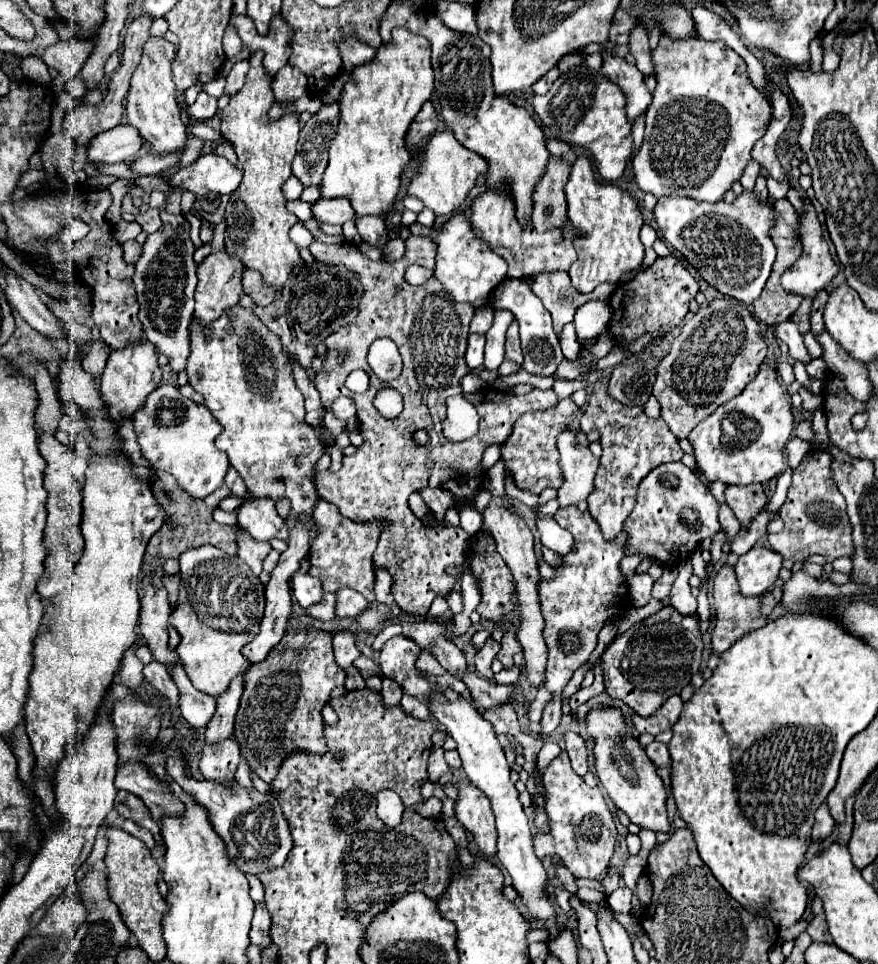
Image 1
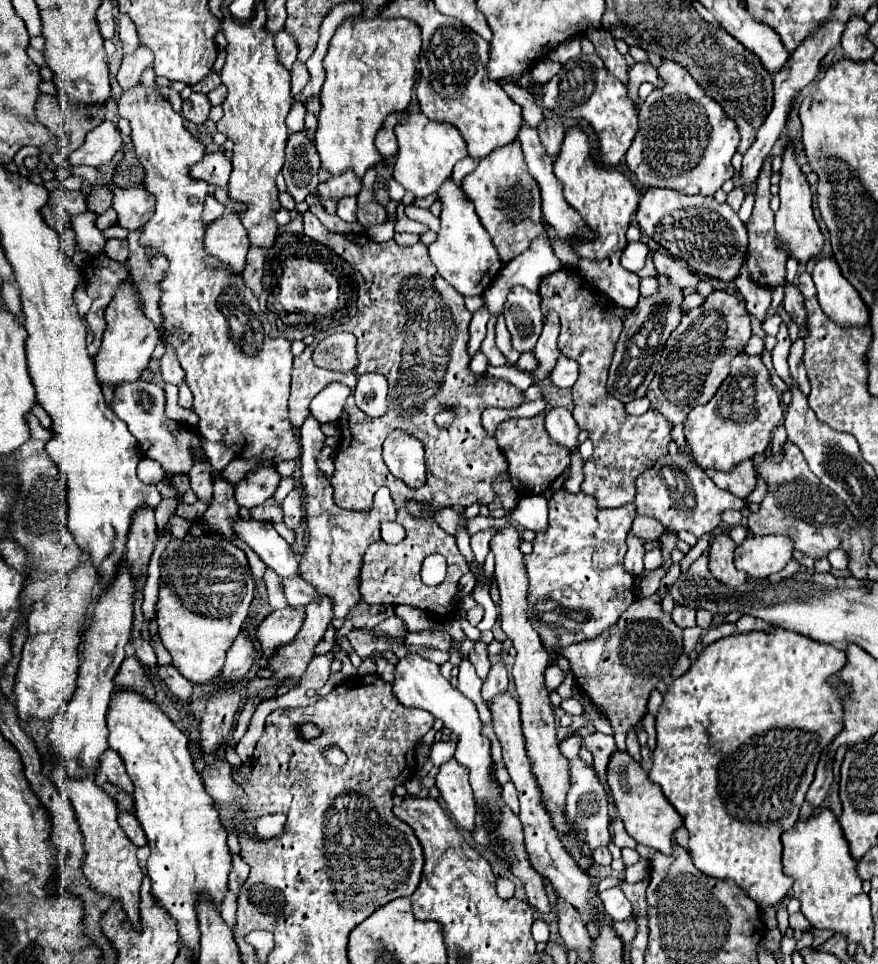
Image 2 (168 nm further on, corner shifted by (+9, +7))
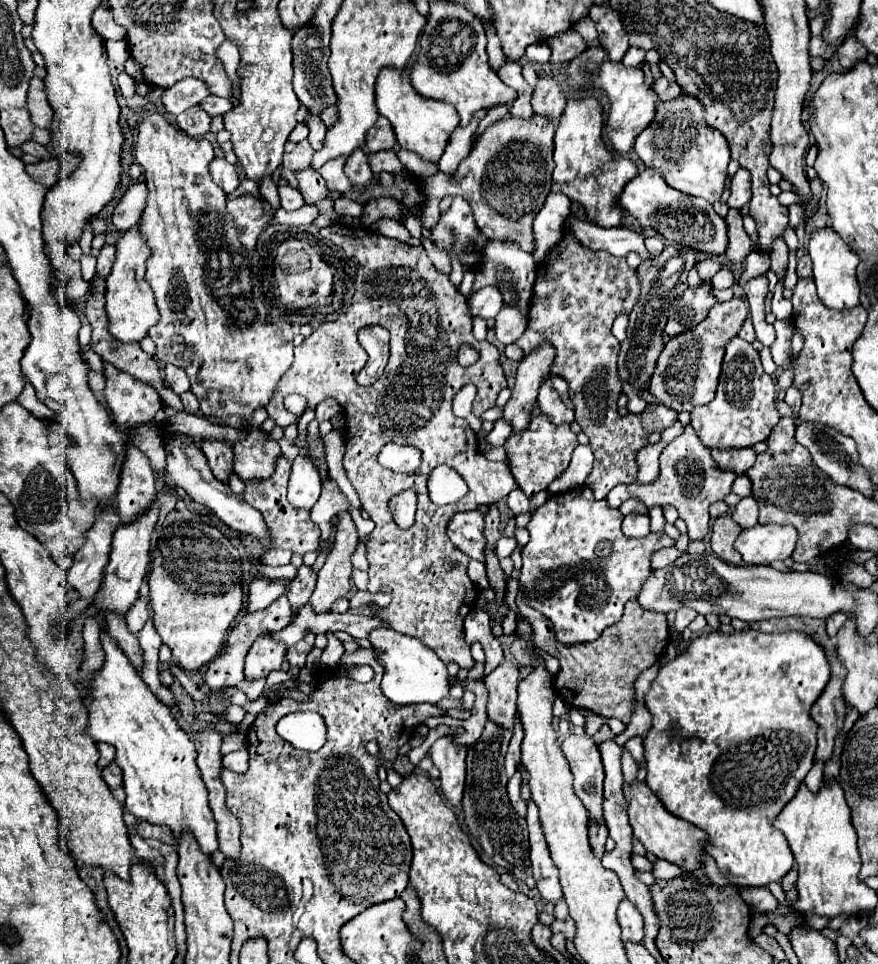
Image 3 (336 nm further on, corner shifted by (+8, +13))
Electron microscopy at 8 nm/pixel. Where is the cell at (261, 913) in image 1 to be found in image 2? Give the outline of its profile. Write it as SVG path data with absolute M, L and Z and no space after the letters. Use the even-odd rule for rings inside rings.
M233 857L233 869L229 873L229 889L239 895L239 889L243 887L243 881L247 881L249 867L241 857Z

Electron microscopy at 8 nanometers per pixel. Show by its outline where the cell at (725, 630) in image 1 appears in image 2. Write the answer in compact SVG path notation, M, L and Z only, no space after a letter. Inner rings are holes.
M717 533L709 549L709 571L719 583L727 587L739 587L747 579L743 571L733 567L733 549L735 543L727 533Z

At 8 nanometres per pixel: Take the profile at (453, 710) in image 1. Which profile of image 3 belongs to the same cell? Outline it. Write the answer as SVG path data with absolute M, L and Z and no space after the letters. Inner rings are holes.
M380 627L370 631L368 641L380 663L384 665L382 677L382 693L396 705L410 705L410 703L438 703L440 699L448 697L448 671L446 665L438 659L438 655L426 647L420 639L398 633L388 627Z

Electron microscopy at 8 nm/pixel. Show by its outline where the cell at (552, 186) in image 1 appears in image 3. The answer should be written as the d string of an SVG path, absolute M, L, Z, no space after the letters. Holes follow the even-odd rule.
M538 73L538 83L534 87L530 105L534 113L542 113L548 119L560 119L564 105L566 105L566 95L562 87L546 73Z

